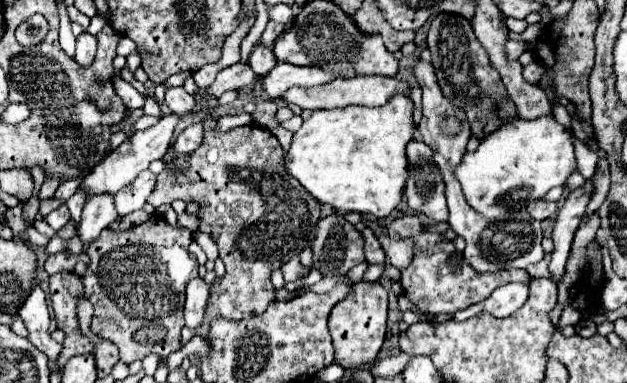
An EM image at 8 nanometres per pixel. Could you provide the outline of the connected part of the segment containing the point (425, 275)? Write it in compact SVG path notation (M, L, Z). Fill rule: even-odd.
M403 216L397 218L391 226L389 226L389 236L393 240L397 238L407 238L413 236L417 246L415 246L415 258L411 262L409 268L401 270L401 286L403 286L403 294L415 304L415 308L419 312L431 312L431 314L453 314L457 310L465 310L471 304L483 302L491 296L491 292L503 284L509 282L529 282L531 276L527 274L527 270L499 270L495 274L479 274L475 272L467 262L463 262L463 266L459 266L457 270L451 270L447 260L451 258L451 254L455 252L455 246L451 240L441 240L439 234L421 234L421 222L417 216Z

